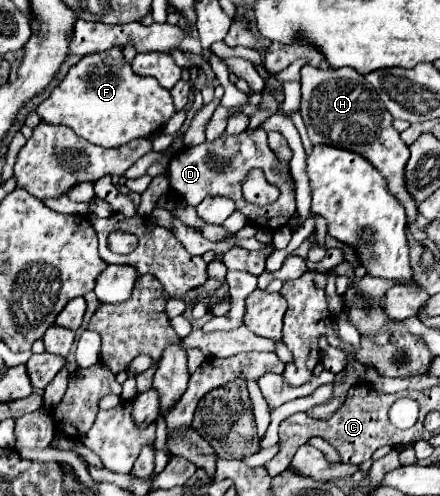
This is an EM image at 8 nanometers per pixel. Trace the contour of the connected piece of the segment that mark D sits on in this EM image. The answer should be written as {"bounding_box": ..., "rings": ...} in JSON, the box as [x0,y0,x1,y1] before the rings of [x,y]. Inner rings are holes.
{"bounding_box":[170,128,296,230],"rings":[[[262,128],[256,130],[244,130],[236,136],[222,134],[214,142],[202,142],[192,148],[182,148],[172,160],[170,160],[170,190],[174,196],[184,198],[188,206],[198,206],[208,196],[226,196],[236,202],[236,208],[258,228],[278,230],[284,224],[290,222],[292,214],[296,212],[296,200],[294,200],[294,180],[290,174],[290,164],[282,162],[268,146],[266,132]],[[260,168],[264,170],[268,182],[274,182],[280,188],[280,198],[274,204],[268,206],[256,206],[244,200],[240,182],[244,176],[252,170]]]}

